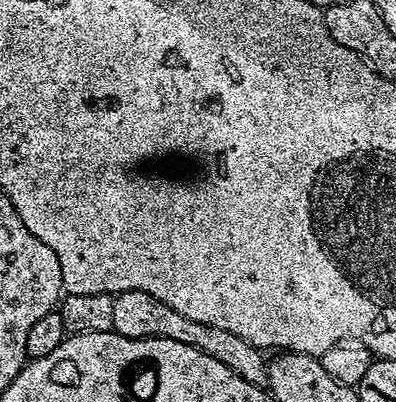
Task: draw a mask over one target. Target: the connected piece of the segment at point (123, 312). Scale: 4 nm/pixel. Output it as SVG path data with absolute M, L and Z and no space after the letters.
M126 290L112 296L114 302L114 326L112 331L126 338L174 338L174 342L186 342L186 346L194 346L222 362L222 366L230 366L234 374L246 378L246 382L267 385L268 360L265 353L254 347L246 338L238 338L238 334L230 334L230 330L218 330L218 326L208 326L196 322L194 318L186 318L186 314L178 314L166 302L154 298L149 292L142 290Z

